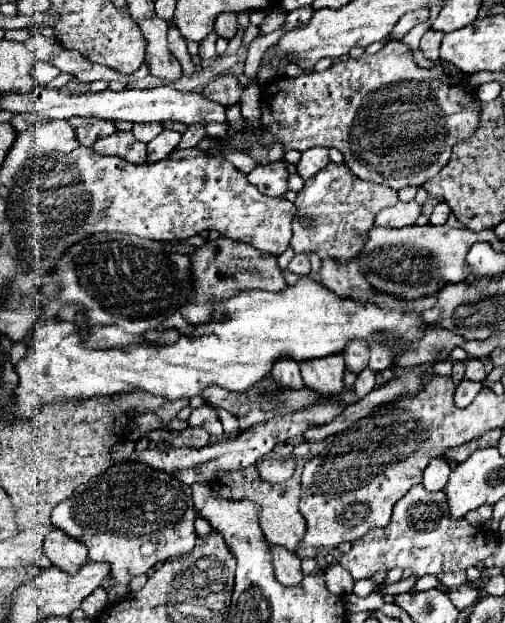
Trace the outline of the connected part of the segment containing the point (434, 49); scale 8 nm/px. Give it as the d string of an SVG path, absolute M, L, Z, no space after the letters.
M429 29L423 37L421 37L421 51L427 59L439 59L439 45L441 45L441 39L443 39L443 33L441 31L435 31L435 29Z

